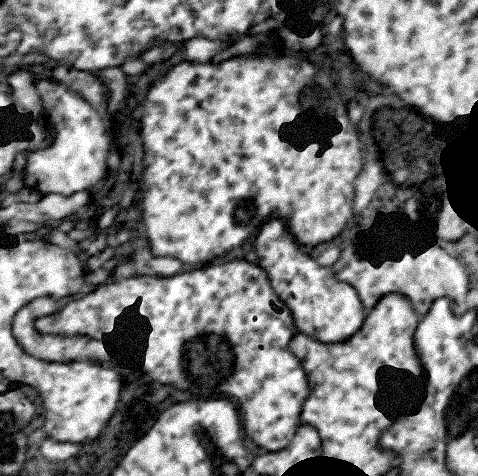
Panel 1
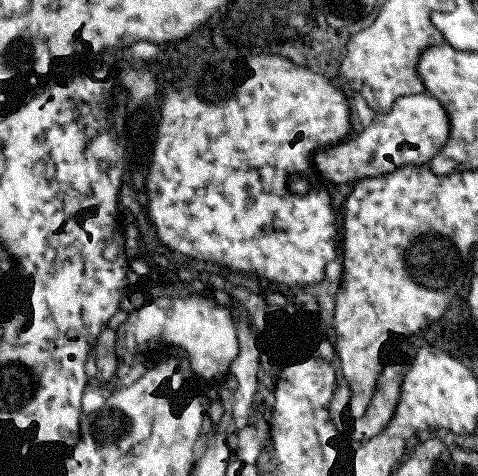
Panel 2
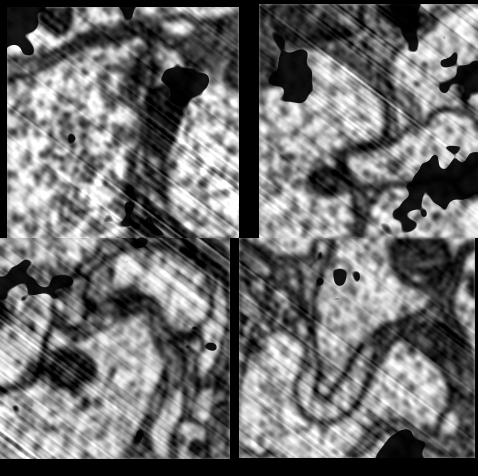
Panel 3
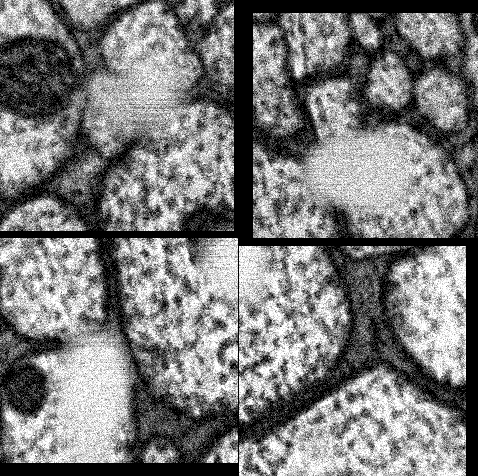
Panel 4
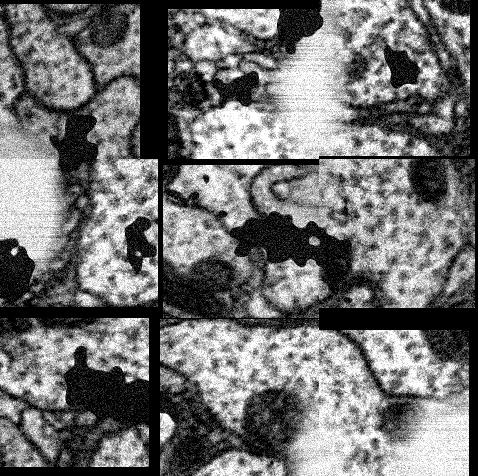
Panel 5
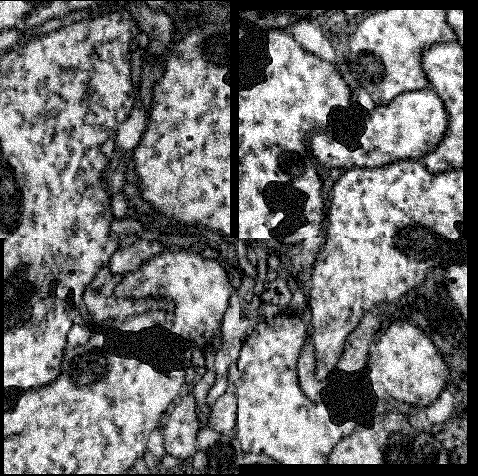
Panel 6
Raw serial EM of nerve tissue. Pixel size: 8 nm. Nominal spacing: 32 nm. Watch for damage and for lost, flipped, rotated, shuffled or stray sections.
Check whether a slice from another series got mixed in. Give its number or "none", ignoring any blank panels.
4

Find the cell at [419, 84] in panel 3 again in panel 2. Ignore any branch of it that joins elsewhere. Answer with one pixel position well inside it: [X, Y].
[381, 62]

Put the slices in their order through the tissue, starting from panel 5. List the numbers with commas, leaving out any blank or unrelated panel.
5, 6, 1, 2, 3

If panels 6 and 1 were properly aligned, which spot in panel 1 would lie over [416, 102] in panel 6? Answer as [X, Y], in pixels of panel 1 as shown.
[348, 302]

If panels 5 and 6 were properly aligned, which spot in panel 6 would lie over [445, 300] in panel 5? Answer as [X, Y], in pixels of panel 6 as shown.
[338, 61]

